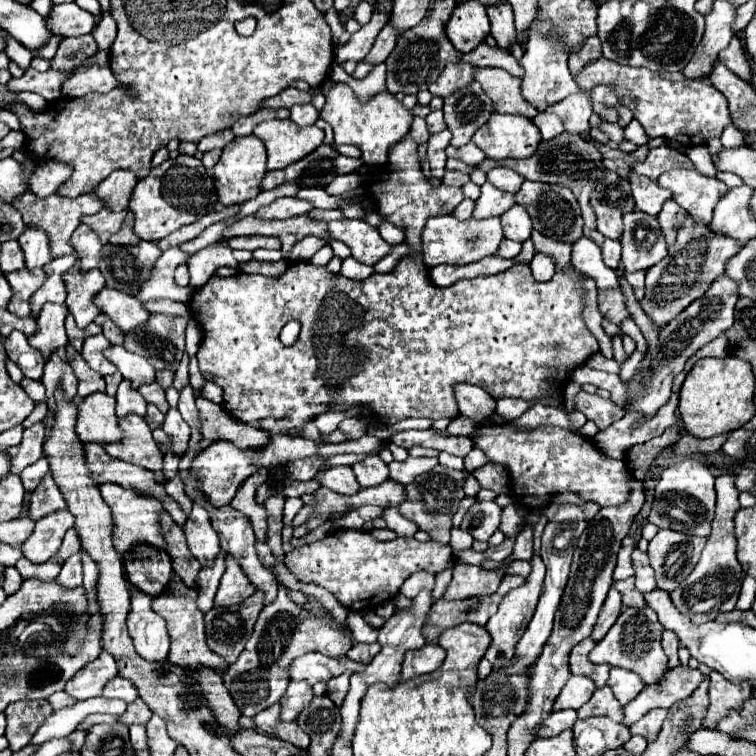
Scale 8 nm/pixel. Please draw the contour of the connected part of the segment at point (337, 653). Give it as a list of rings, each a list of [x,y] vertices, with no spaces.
[[[279,584],[279,596],[273,604],[265,606],[255,622],[253,634],[245,644],[245,650],[237,658],[235,664],[231,664],[223,672],[223,682],[229,694],[233,696],[235,704],[239,706],[241,714],[247,718],[253,718],[261,710],[273,706],[279,702],[281,694],[285,694],[289,684],[289,668],[291,662],[307,652],[321,652],[331,658],[345,656],[353,640],[339,628],[333,628],[325,622],[331,614],[315,600],[309,598],[309,604],[305,608],[289,602],[287,588]]]

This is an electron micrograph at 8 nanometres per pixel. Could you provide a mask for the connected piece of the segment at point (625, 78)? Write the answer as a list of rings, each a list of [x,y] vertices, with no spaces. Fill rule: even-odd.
[[[599,58],[597,62],[585,66],[581,74],[575,76],[575,82],[581,90],[591,90],[599,84],[611,86],[621,104],[625,104],[635,114],[635,120],[641,122],[649,138],[661,136],[683,146],[701,146],[711,138],[721,138],[723,130],[731,124],[727,98],[707,78],[687,80],[681,72],[653,72]]]

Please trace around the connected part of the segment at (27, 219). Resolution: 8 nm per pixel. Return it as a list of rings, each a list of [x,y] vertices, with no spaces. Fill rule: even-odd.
[[[25,192],[23,196],[17,196],[13,200],[13,208],[21,212],[23,222],[29,228],[43,230],[49,236],[51,256],[59,258],[59,256],[73,254],[73,246],[69,246],[69,238],[75,232],[75,228],[81,224],[81,216],[83,214],[95,214],[95,212],[99,212],[103,208],[103,202],[95,194],[83,194],[83,196],[77,196],[77,198],[63,198],[63,196],[51,194],[47,198],[37,198],[35,194]]]

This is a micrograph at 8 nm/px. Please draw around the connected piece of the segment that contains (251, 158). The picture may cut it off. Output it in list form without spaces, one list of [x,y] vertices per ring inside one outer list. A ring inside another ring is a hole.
[[[243,136],[243,138],[235,138],[233,142],[229,142],[223,148],[221,160],[213,166],[217,200],[223,206],[231,206],[231,204],[241,204],[241,202],[247,202],[249,198],[255,198],[259,194],[261,178],[267,172],[265,162],[267,162],[267,152],[265,152],[263,142],[257,136]]]

